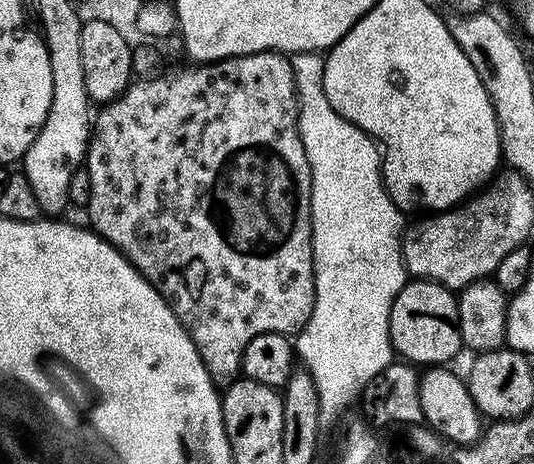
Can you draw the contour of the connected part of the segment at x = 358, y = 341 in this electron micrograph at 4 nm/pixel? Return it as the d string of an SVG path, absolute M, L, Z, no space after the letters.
M310 52L307 54L295 54L291 58L293 71L295 72L295 88L297 89L297 131L303 140L303 148L307 152L307 160L311 168L311 220L313 221L313 275L315 276L315 308L308 324L302 328L301 333L295 338L295 354L301 358L304 369L307 370L314 380L315 389L318 392L319 408L321 409L321 421L328 424L333 422L353 401L360 399L363 388L368 386L369 381L383 368L387 368L395 360L395 351L389 335L389 321L391 320L391 304L395 304L395 296L403 289L407 281L407 271L401 240L407 229L406 215L400 206L396 206L391 200L388 190L385 188L385 179L381 177L382 151L378 143L370 134L366 134L355 124L351 124L335 108L331 108L331 100L327 100L327 92L323 88L323 72L325 60L320 53Z

